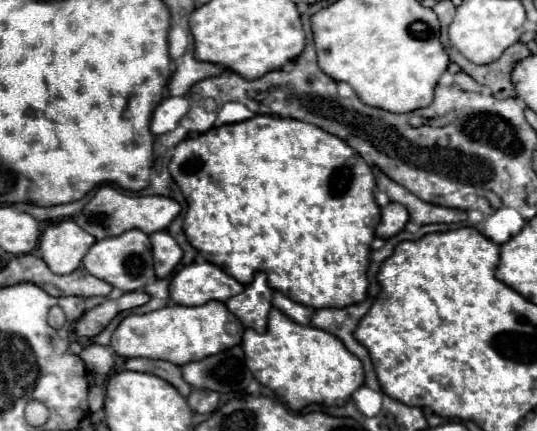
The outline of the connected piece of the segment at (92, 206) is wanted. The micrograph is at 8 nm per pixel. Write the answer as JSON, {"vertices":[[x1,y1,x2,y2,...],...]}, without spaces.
{"vertices":[[101,186,95,192,95,196,87,202,87,206,83,208,83,214,75,222,81,224,81,228,85,228,85,232,95,236,97,240,103,240,107,236,119,236,121,232,127,232,127,230,133,230,133,228,143,230,145,234,165,230,179,212,181,212,181,206,173,198,165,198,165,196,127,196,119,190,115,190,113,186]]}

